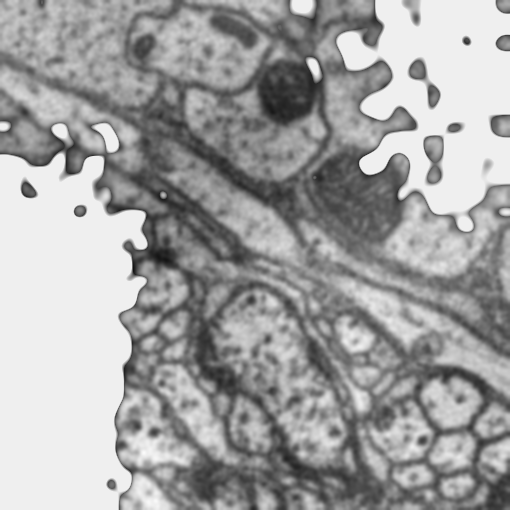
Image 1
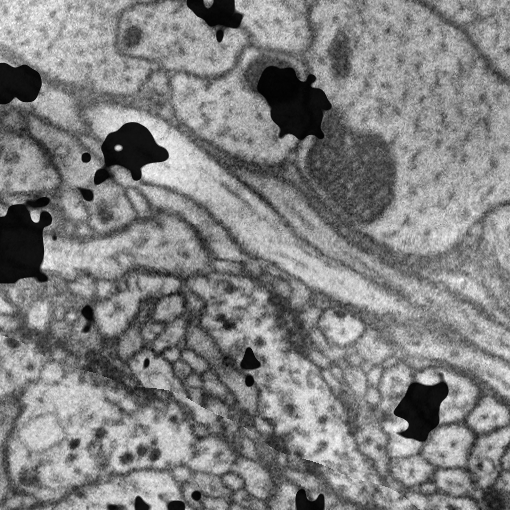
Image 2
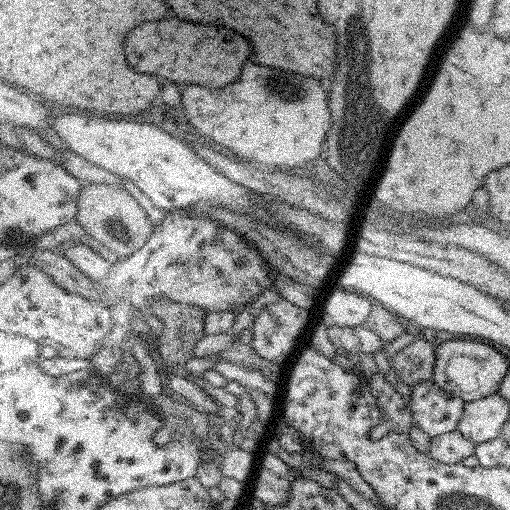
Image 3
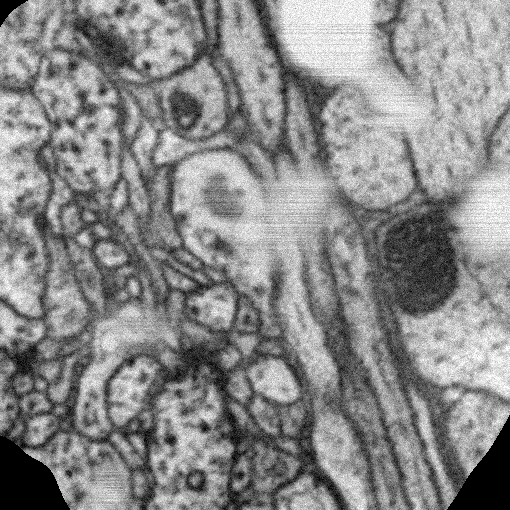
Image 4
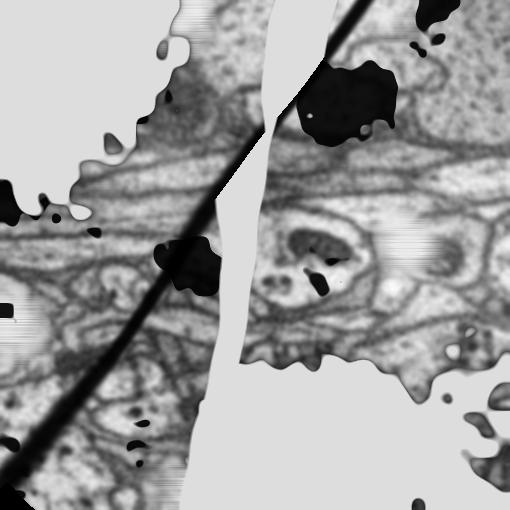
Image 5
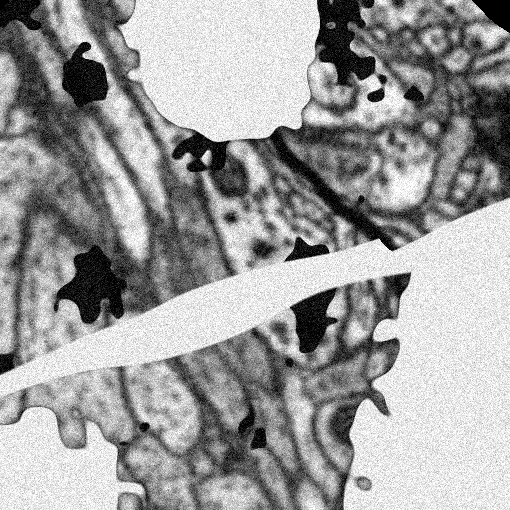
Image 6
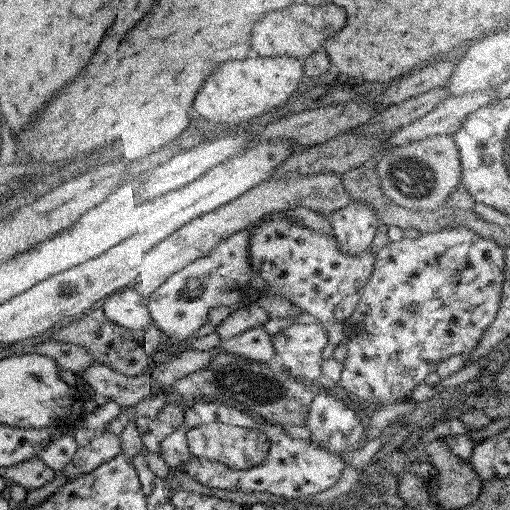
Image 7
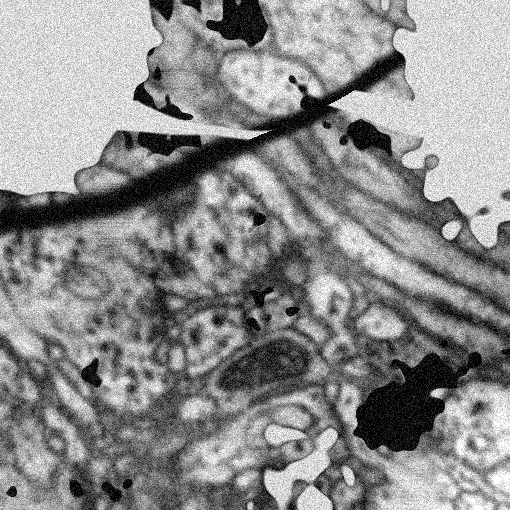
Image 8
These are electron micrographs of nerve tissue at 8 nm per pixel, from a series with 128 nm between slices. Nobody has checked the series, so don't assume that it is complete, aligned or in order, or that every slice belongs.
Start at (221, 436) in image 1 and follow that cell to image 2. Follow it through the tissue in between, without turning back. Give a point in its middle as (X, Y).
(152, 373)

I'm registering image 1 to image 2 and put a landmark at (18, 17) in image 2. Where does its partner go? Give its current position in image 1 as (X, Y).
(34, 23)

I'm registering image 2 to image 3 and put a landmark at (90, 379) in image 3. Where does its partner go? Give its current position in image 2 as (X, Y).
(45, 344)

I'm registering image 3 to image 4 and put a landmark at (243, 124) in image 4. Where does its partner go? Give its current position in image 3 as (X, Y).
(152, 184)

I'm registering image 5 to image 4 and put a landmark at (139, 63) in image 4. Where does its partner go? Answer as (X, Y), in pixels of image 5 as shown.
(496, 294)

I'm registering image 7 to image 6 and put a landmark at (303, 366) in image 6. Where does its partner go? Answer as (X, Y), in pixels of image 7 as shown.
(334, 205)

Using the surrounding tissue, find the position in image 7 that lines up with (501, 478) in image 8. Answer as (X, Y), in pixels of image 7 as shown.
(2, 447)

